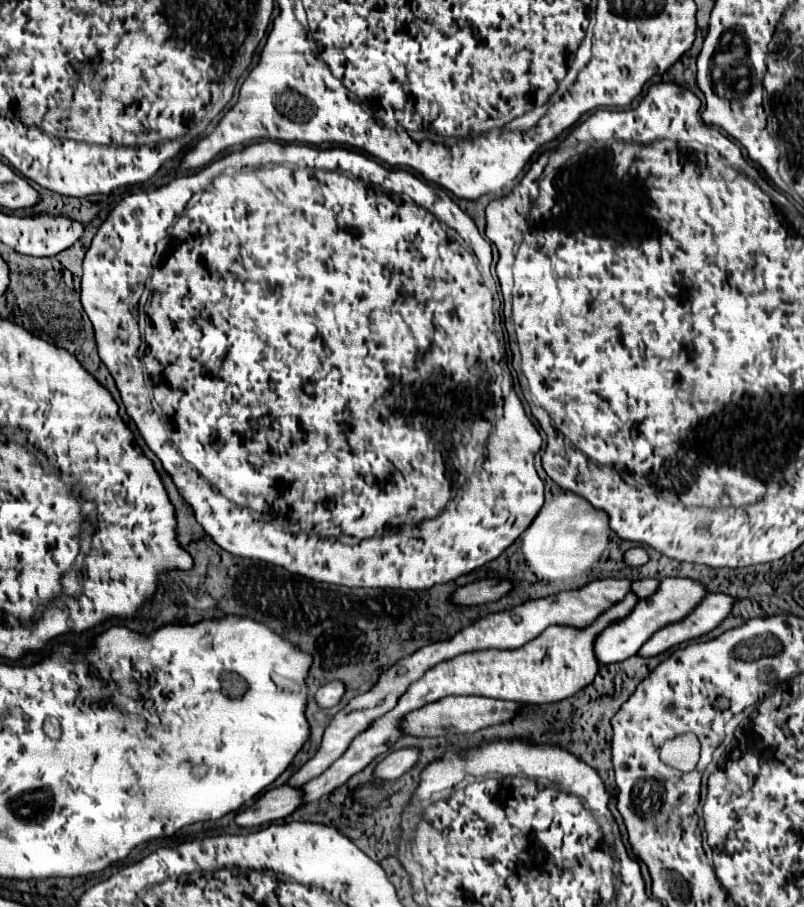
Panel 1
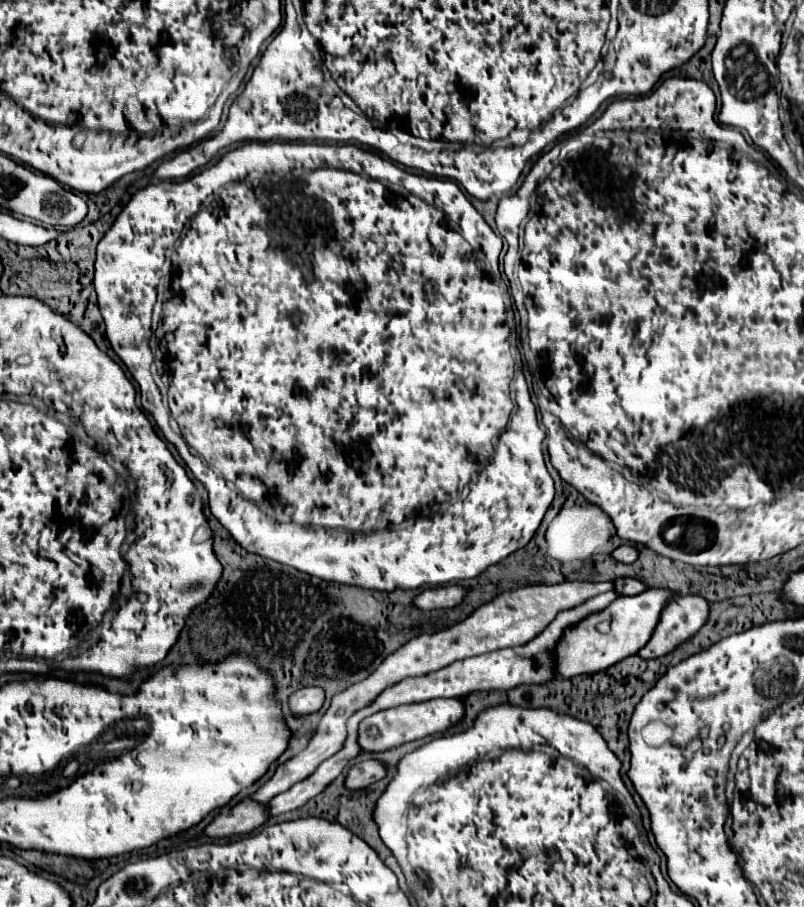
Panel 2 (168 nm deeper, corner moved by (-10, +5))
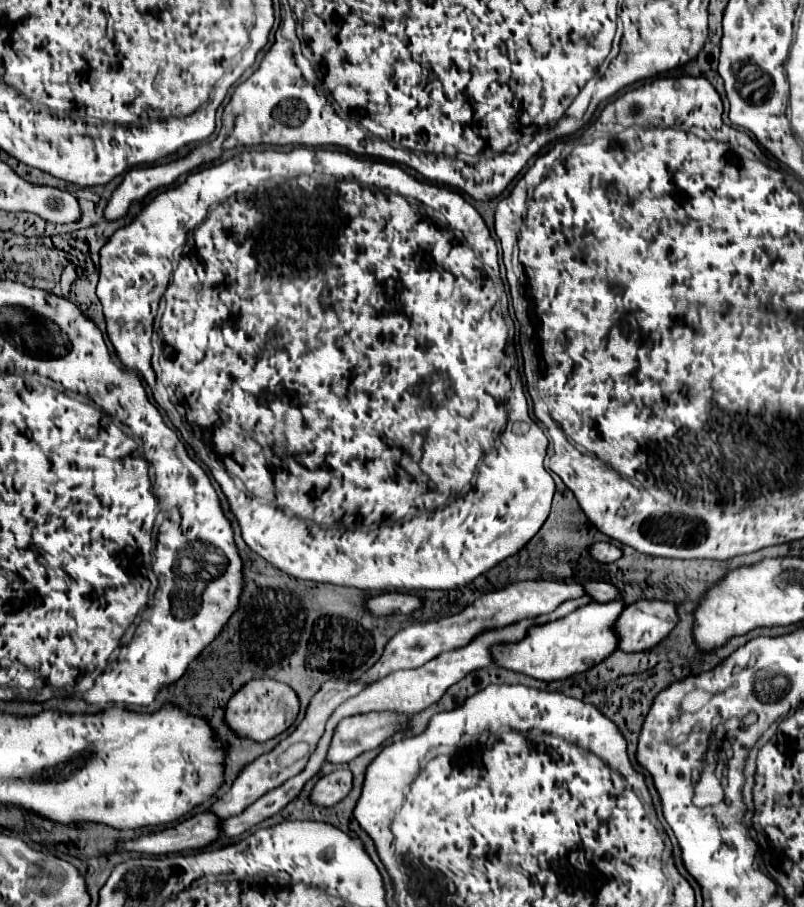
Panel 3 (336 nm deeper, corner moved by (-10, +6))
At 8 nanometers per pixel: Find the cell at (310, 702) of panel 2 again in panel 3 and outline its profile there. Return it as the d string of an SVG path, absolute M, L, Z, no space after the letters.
M253 679L245 687L241 687L227 705L225 719L233 731L241 737L249 737L253 741L267 741L283 731L287 731L299 715L299 697L297 693L273 679Z

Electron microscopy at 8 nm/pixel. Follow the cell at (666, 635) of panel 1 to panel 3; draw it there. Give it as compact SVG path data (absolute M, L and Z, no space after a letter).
M653 599L631 603L617 621L617 631L621 631L621 651L649 651L667 639L677 623L679 613L673 601Z

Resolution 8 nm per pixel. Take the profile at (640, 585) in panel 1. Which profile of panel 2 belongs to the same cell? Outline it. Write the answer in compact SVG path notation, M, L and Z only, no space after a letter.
M617 578L613 580L613 590L621 596L637 596L645 590L645 584L635 578Z

